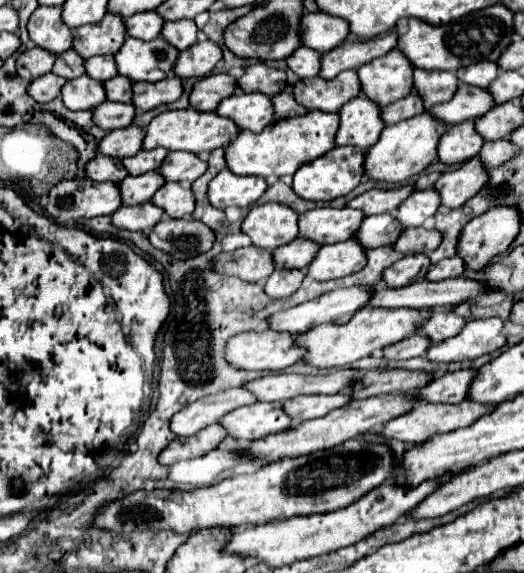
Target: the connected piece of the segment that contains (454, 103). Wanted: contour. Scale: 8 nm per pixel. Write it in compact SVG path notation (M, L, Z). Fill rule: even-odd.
M458 85L456 95L446 103L434 105L430 109L430 113L434 117L440 117L444 123L448 121L448 125L456 125L466 119L482 117L494 105L496 105L496 101L492 101L492 95L488 93L488 89L484 91L484 89L476 89L472 85Z

